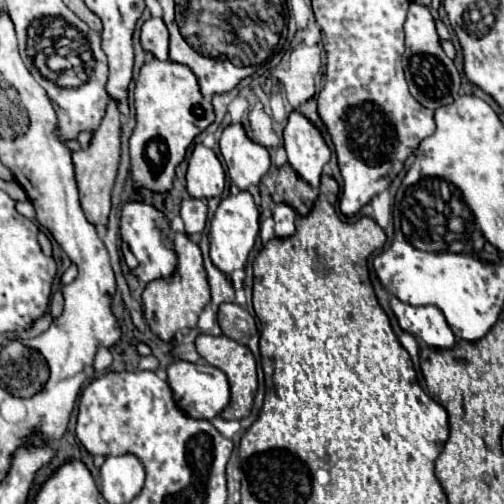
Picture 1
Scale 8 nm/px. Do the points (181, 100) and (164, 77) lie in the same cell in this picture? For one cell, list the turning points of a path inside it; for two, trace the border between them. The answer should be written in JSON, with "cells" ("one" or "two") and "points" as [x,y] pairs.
{"cells":"one","points":[[168,91]]}

